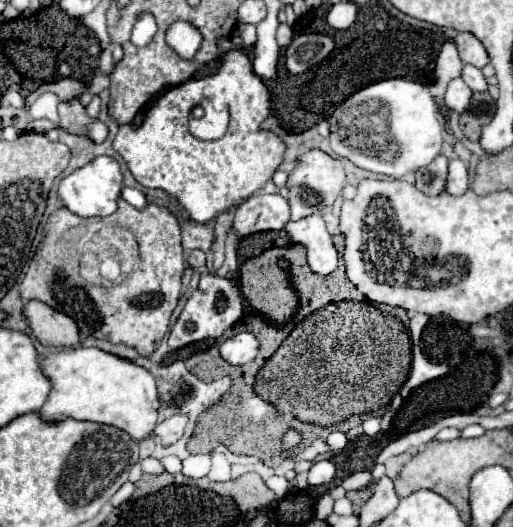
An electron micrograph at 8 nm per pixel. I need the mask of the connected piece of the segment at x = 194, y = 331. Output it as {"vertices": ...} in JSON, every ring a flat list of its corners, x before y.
{"vertices":[[192,250,190,258,188,258,190,266,196,268,200,272,200,284,198,290,188,298,178,322,174,324,168,344,172,350,178,350,186,344,198,342,198,340,206,340,206,338,218,338,222,336,228,328,232,328,242,316,244,316,244,306,242,306,242,292,238,288,238,284,230,282,228,278,216,276,212,274,204,264,206,264,206,254,202,250]]}

